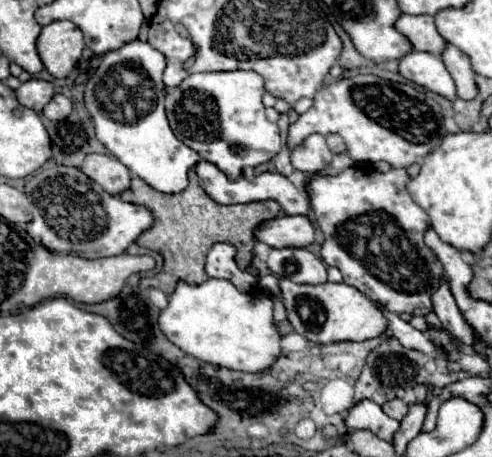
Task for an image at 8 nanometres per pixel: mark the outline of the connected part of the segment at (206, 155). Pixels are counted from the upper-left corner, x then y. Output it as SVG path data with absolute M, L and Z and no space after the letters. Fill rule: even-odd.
M238 69L188 75L180 87L166 93L170 129L184 145L198 151L204 161L218 165L230 179L238 179L244 167L270 161L282 149L278 125L270 123L264 115L262 95L264 79L256 71Z

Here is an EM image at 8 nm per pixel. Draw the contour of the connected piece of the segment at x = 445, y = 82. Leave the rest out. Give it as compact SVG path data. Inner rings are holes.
M410 51L398 61L398 71L408 81L426 87L446 99L456 99L456 89L442 59L424 51Z

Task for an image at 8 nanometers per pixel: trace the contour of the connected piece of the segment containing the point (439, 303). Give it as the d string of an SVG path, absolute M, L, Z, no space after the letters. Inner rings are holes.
M442 277L438 291L432 293L432 309L438 315L442 327L450 335L454 335L460 343L466 343L466 345L474 343L474 331L470 329L470 325L464 321L460 309L456 307L456 301L454 301L444 277Z

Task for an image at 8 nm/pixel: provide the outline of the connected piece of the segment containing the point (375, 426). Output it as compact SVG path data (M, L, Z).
M370 399L358 401L346 415L348 429L368 429L384 441L392 441L394 431L398 429L398 421L388 417L380 405Z

